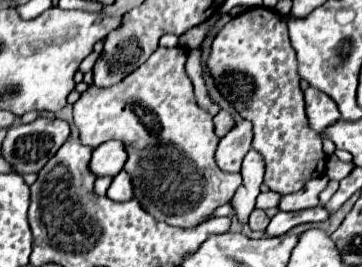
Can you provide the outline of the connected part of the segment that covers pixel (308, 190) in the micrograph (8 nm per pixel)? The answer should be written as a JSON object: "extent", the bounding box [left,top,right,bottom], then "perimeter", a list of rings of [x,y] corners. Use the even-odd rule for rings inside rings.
{"extent":[279,176,329,210],"perimeter":[[[319,176],[309,180],[299,192],[293,192],[289,196],[281,198],[279,210],[305,210],[305,208],[313,208],[319,204],[319,192],[329,184],[327,176]]]}

